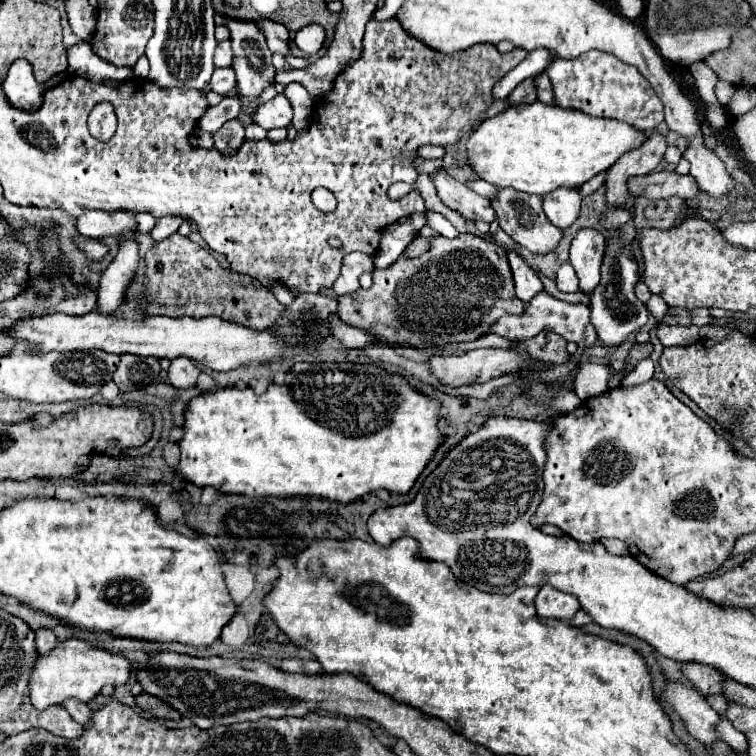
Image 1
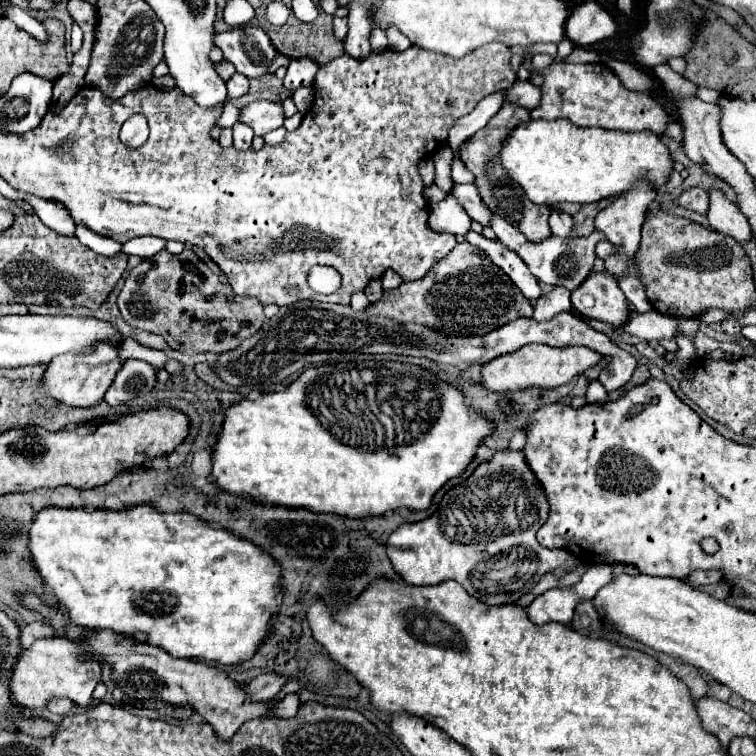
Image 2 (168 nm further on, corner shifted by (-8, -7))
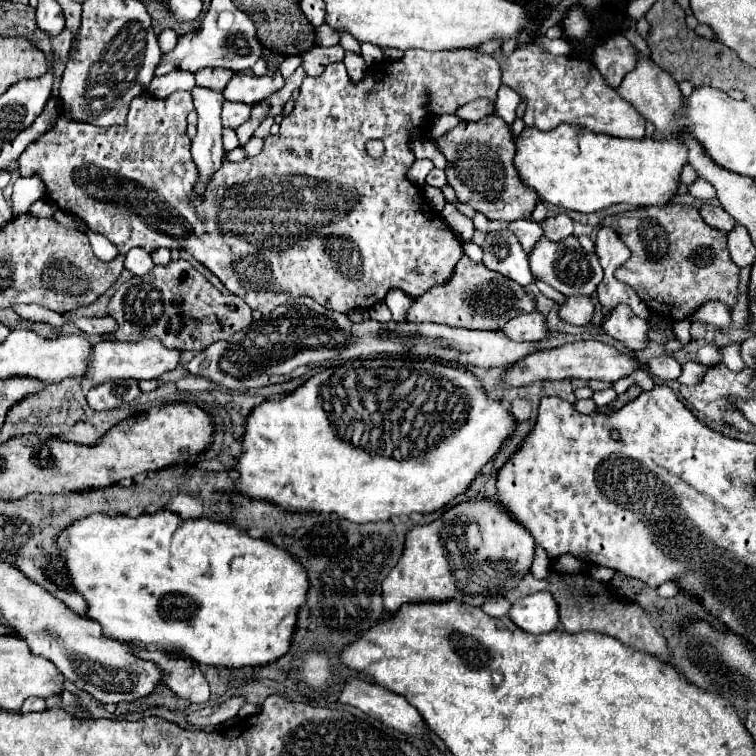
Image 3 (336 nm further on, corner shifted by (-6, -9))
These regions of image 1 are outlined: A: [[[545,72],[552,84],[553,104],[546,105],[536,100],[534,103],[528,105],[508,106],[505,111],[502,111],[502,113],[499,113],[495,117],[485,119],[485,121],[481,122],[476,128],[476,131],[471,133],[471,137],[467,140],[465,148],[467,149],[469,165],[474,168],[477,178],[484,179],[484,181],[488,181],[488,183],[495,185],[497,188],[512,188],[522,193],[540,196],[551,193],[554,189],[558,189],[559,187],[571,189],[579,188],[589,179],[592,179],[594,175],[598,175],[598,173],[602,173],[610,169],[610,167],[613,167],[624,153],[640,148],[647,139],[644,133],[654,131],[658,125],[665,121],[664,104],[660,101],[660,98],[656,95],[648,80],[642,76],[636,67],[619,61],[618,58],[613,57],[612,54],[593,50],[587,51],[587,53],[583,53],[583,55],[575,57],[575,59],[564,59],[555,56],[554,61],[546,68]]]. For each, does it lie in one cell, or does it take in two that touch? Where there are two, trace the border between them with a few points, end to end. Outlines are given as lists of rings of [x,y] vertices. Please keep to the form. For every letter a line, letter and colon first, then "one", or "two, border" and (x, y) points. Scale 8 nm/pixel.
A: two, border (552, 104), (579, 110), (591, 116), (615, 118), (631, 124), (643, 133)

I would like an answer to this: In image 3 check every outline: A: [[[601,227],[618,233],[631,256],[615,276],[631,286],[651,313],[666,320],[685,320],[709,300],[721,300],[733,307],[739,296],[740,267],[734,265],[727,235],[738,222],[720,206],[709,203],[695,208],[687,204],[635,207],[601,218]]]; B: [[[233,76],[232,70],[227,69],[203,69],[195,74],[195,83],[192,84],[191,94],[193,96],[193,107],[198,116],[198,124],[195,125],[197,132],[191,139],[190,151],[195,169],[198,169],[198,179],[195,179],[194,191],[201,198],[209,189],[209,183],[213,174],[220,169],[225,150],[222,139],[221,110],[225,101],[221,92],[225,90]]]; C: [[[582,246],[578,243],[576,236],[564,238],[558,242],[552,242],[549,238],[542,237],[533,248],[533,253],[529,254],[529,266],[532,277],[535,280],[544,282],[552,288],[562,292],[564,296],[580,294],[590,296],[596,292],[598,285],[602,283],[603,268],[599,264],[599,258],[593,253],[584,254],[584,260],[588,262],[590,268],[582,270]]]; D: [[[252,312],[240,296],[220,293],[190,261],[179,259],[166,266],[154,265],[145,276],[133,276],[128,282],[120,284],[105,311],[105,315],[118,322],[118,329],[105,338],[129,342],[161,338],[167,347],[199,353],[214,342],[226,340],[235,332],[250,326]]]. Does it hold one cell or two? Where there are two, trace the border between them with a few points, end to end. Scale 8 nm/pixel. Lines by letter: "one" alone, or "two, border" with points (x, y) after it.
A: two, border (699, 209), (701, 217), (709, 225), (727, 234)
B: two, border (194, 84), (207, 89), (220, 92)
C: one
D: one

